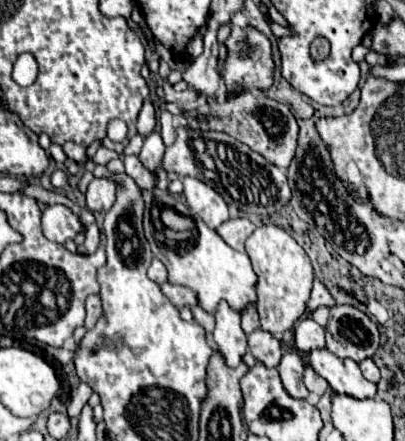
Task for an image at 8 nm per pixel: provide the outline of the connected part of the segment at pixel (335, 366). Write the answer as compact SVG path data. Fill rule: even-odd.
M313 349L311 367L329 381L335 393L347 393L355 399L375 397L377 393L377 385L363 377L359 365L353 359L339 359L327 349Z

